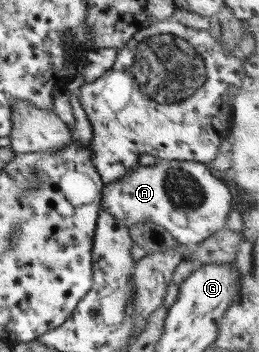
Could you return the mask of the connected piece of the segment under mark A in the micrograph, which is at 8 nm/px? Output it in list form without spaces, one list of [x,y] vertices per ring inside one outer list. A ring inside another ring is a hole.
[[[159,160],[150,166],[142,166],[139,162],[133,166],[131,171],[128,171],[125,175],[120,178],[113,180],[112,182],[106,183],[101,188],[101,208],[105,210],[112,218],[115,218],[117,222],[125,226],[127,229],[138,222],[148,222],[152,221],[152,224],[157,224],[166,230],[168,234],[181,246],[192,248],[198,243],[202,242],[205,238],[218,232],[222,227],[225,226],[225,218],[228,211],[232,208],[232,205],[238,205],[232,195],[230,195],[230,190],[224,185],[224,183],[217,177],[217,175],[208,167],[205,163],[183,161],[183,160]]]

